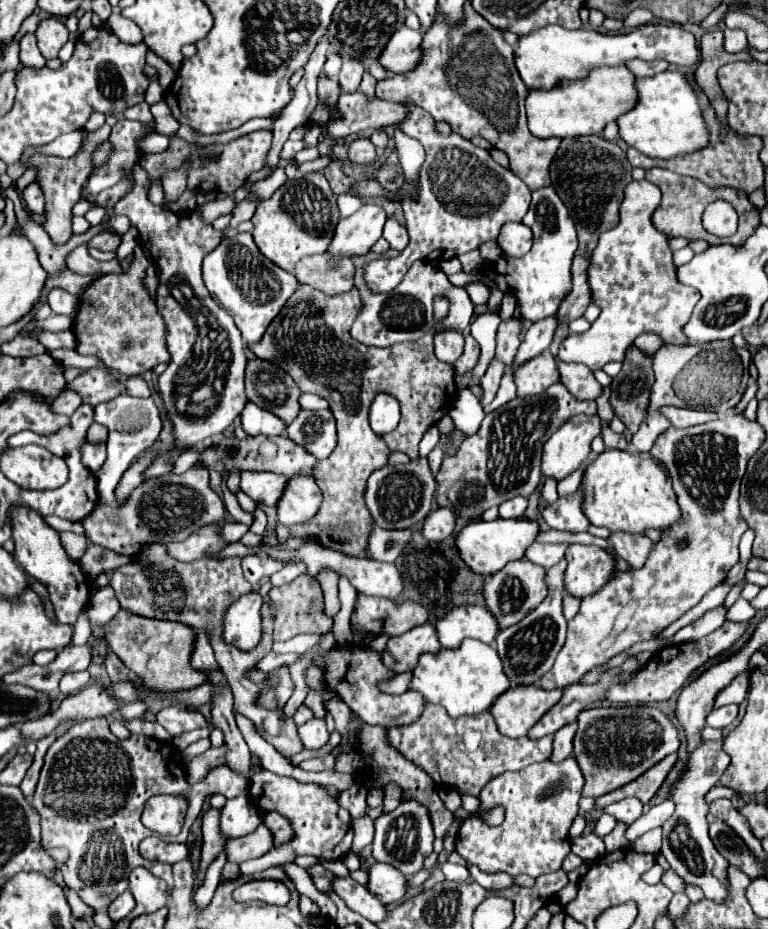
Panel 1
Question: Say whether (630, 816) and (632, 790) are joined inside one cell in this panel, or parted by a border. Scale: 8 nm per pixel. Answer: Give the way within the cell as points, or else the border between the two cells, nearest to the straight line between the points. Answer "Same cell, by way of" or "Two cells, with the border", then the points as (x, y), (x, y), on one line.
Two cells, with the border (603, 810), (617, 801), (622, 801), (625, 797), (637, 797), (646, 806)

